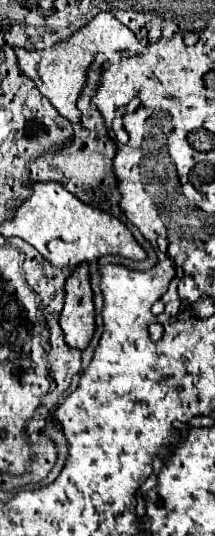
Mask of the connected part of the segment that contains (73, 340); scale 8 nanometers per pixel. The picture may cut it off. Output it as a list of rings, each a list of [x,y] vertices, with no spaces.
[[[86,262],[78,264],[66,278],[60,326],[68,346],[78,350],[84,350],[94,334],[94,302]]]

